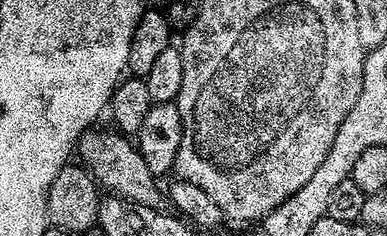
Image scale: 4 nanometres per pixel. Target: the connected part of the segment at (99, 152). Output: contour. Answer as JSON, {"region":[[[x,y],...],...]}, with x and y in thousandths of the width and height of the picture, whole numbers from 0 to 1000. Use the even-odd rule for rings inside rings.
{"region":[[[227,555],[204,589],[199,665],[217,716],[245,758],[245,780],[264,792],[279,822],[315,835],[388,886],[411,886],[411,784],[403,737],[375,708],[375,674],[357,627],[339,614],[326,576],[305,555],[287,564],[245,564]],[[207,665],[207,669],[204,669]],[[276,797],[276,801],[274,801]]]}

